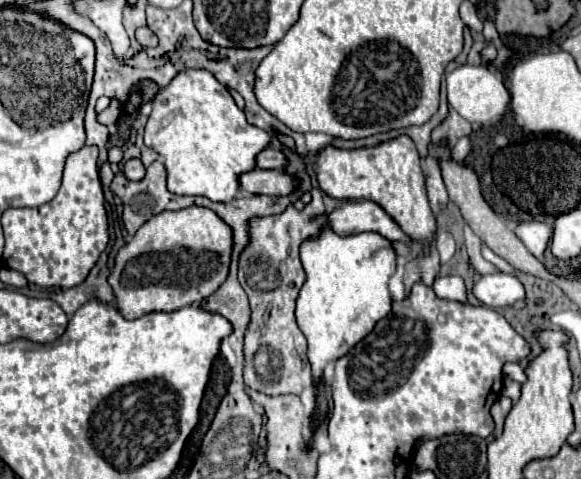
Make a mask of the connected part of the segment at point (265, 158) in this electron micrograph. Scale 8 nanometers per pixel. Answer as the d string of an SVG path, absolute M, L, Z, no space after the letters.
M268 147L260 153L260 159L258 159L258 167L260 169L284 169L286 167L286 155L282 153L282 149L276 149L276 147Z

